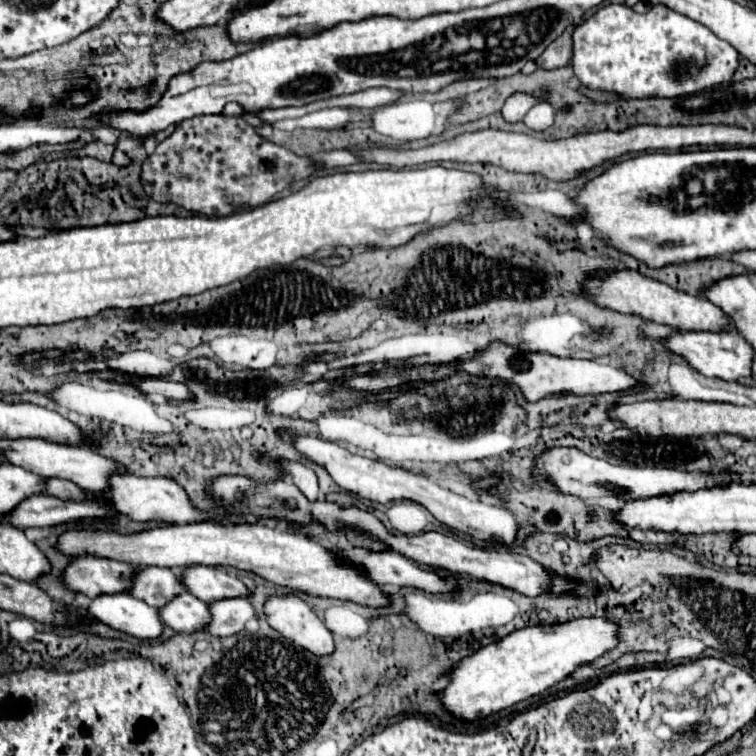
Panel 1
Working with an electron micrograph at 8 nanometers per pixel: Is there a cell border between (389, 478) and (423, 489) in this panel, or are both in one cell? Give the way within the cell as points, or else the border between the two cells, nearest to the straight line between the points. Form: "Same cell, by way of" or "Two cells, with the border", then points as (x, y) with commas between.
Same cell, by way of (406, 483)

